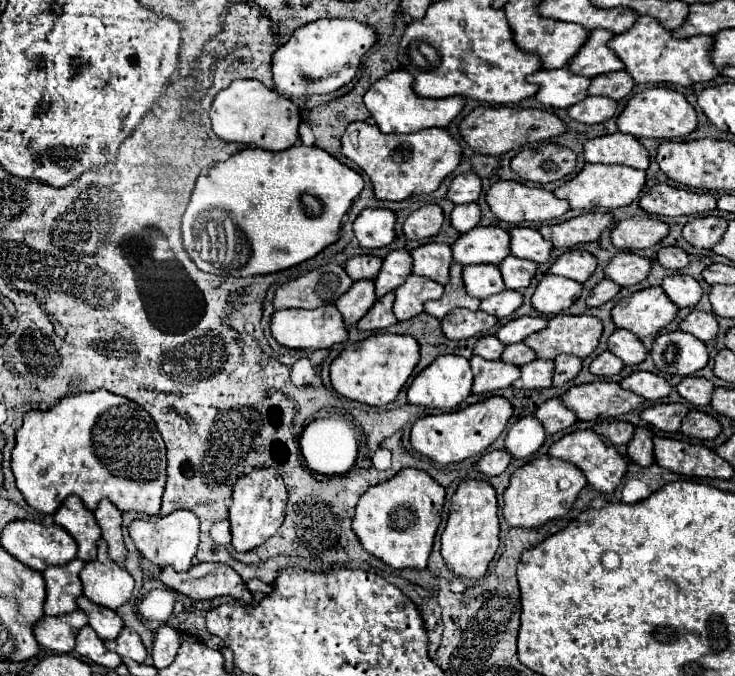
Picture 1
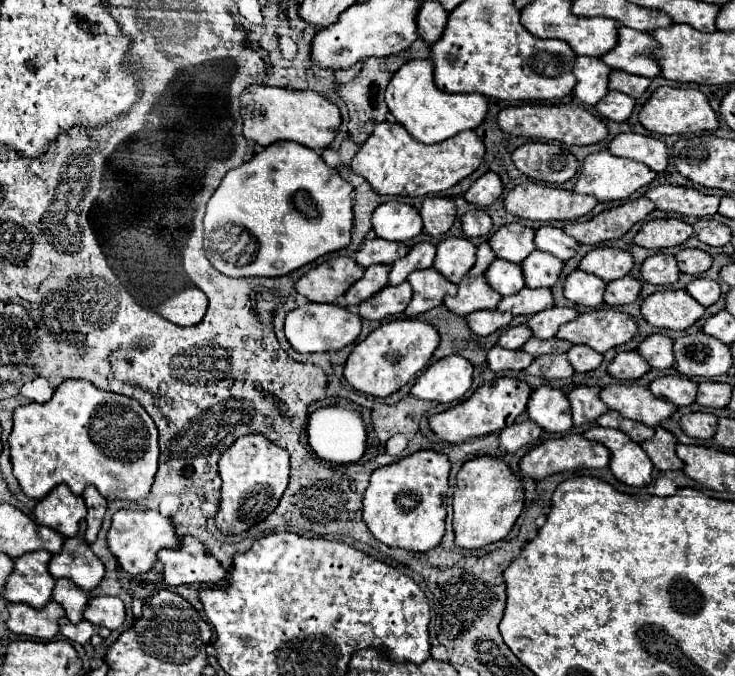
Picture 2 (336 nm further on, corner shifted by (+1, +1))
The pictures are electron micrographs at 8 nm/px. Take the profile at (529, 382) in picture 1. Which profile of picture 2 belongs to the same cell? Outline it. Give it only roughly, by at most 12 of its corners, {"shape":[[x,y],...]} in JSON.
{"shape":[[541,355],[527,375],[567,379],[575,371],[567,355]]}

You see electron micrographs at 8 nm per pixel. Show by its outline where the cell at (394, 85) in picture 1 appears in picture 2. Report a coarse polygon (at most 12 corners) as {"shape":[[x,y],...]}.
{"shape":[[431,59],[391,79],[391,115],[435,145],[487,117],[477,93],[443,93]]}

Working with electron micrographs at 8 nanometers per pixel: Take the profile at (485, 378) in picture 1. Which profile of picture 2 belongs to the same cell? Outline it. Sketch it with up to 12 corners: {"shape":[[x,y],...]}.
{"shape":[[495,345],[487,363],[491,371],[521,371],[533,355]]}

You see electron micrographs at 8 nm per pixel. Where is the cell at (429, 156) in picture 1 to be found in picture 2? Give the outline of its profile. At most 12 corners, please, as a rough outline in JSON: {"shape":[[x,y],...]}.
{"shape":[[377,123],[351,161],[379,195],[441,193],[471,175],[485,145],[439,145]]}

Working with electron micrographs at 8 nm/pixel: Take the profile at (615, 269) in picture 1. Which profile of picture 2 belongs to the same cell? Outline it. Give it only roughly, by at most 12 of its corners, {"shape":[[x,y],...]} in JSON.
{"shape":[[657,253],[641,267],[643,281],[669,285],[679,279],[673,255]]}

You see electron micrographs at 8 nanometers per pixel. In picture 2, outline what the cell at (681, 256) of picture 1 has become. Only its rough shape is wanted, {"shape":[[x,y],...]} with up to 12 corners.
{"shape":[[683,249],[675,255],[679,269],[701,275],[713,257],[701,249]]}

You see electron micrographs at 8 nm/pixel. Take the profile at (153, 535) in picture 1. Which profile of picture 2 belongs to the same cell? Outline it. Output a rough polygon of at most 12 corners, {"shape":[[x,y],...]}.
{"shape":[[119,509],[107,545],[125,573],[179,545],[159,511]]}

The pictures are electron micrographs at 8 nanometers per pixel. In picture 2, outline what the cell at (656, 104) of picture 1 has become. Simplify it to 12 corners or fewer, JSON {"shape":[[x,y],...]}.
{"shape":[[659,87],[639,121],[659,135],[715,131],[699,89]]}

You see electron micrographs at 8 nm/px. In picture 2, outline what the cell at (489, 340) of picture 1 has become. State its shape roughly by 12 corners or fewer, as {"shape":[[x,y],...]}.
{"shape":[[527,323],[509,329],[499,337],[503,349],[521,349],[533,337]]}

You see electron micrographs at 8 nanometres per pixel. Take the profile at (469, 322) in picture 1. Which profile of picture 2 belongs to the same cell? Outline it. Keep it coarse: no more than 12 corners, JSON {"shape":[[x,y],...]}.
{"shape":[[473,311],[465,317],[475,335],[507,329],[513,315]]}

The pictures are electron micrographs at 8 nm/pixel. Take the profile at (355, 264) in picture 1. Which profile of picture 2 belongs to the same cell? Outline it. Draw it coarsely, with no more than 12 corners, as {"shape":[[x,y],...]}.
{"shape":[[365,239],[355,255],[361,267],[395,263],[409,253],[405,243]]}

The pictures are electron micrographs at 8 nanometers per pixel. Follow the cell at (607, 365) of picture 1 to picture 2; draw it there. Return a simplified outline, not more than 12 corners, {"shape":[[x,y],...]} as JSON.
{"shape":[[623,351],[609,363],[615,379],[639,379],[649,363],[637,351]]}

